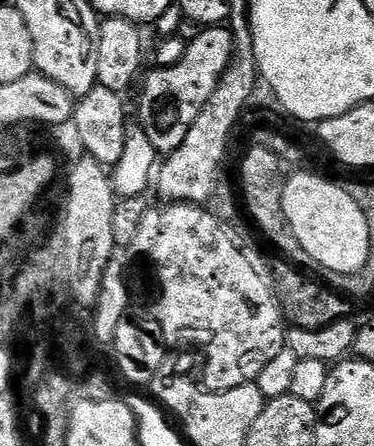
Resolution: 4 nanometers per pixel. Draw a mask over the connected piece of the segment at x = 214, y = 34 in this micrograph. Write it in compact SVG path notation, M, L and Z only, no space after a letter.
M207 25L200 31L203 32L195 40L192 38L188 42L185 57L181 57L177 65L156 66L155 71L148 70L142 76L141 86L138 88L138 126L143 128L145 135L152 141L153 149L163 157L170 155L177 145L181 145L183 134L193 125L193 121L197 121L201 109L205 109L209 97L213 97L221 77L235 58L235 38L226 26Z

